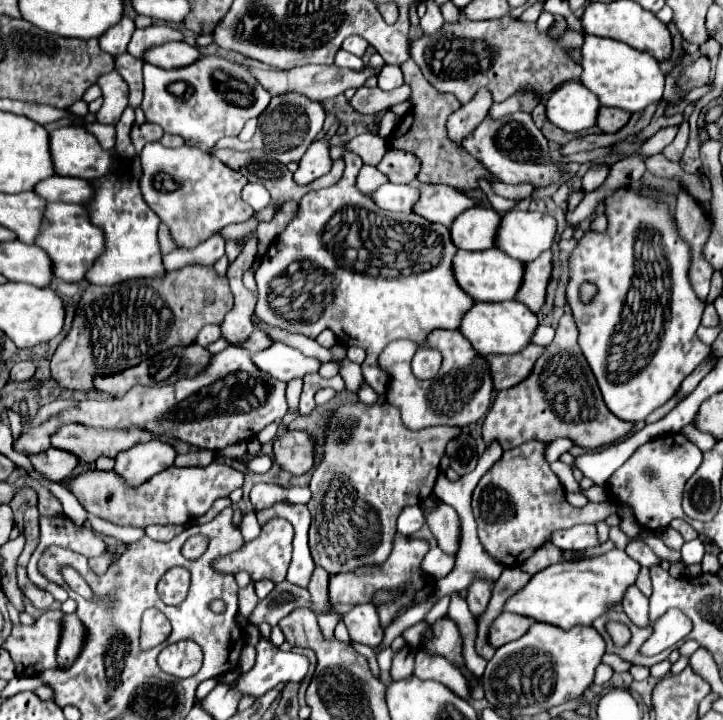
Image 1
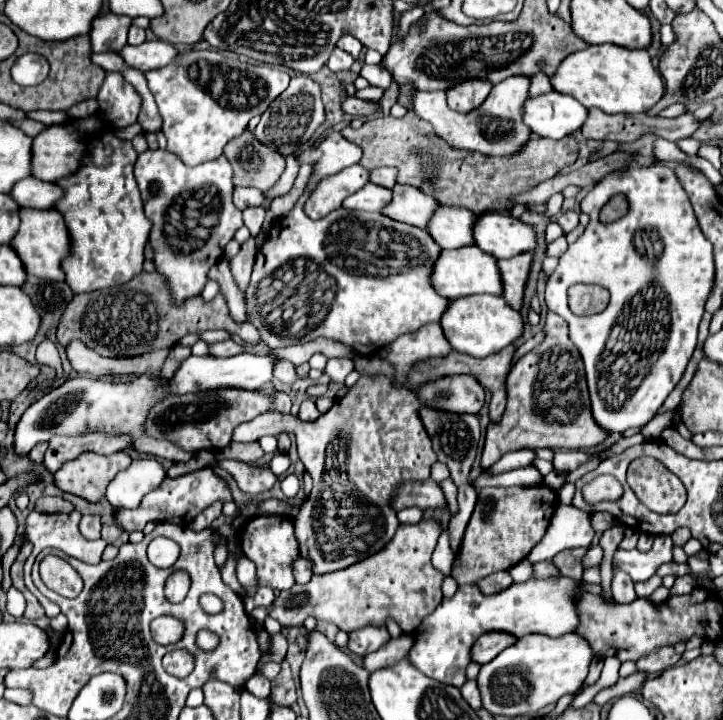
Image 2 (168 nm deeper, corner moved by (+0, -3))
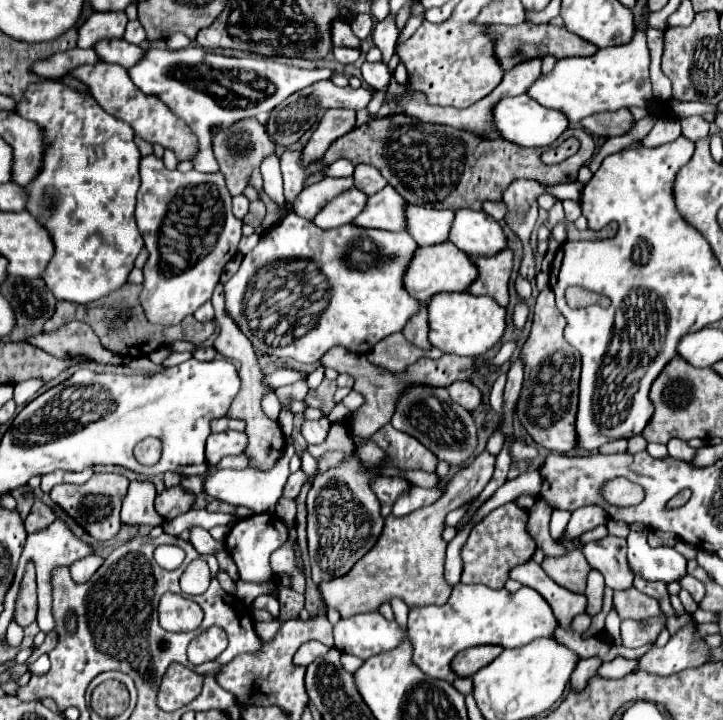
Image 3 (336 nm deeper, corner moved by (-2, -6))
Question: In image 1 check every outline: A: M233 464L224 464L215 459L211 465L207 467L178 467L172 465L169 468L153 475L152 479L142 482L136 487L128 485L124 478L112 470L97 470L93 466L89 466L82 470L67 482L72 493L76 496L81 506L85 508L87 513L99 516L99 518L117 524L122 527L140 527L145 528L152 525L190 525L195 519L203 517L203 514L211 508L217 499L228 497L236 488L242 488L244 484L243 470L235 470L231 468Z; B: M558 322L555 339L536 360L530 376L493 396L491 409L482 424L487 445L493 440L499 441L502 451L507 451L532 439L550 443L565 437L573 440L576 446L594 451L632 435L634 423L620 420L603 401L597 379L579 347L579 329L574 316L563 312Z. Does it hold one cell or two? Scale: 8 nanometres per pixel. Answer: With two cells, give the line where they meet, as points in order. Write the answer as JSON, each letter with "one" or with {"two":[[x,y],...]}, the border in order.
{"A":"one","B":"one"}

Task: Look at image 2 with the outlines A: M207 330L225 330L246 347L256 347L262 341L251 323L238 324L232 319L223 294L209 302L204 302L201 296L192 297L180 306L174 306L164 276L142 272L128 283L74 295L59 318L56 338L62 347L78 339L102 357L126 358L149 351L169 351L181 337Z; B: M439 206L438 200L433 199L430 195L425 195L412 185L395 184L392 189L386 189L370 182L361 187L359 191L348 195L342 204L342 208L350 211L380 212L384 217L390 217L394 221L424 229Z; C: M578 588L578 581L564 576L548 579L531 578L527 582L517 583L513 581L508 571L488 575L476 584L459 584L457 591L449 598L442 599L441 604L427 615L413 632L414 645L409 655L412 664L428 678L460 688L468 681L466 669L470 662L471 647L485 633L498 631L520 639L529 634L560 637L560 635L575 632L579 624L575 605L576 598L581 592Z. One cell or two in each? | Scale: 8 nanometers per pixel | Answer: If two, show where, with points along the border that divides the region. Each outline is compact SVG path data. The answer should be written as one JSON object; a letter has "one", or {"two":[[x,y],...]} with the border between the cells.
{"A":"one","B":{"two":[[391,189],[390,200],[381,211]]},"C":{"two":[[514,582],[499,592],[490,594],[484,594],[476,583]]}}

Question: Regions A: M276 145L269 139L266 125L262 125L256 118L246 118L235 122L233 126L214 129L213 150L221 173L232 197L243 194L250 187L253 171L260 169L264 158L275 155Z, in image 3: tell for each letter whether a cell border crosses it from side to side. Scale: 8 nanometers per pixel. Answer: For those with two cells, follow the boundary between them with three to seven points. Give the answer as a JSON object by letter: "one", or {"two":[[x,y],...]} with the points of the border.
{"A":"one"}

